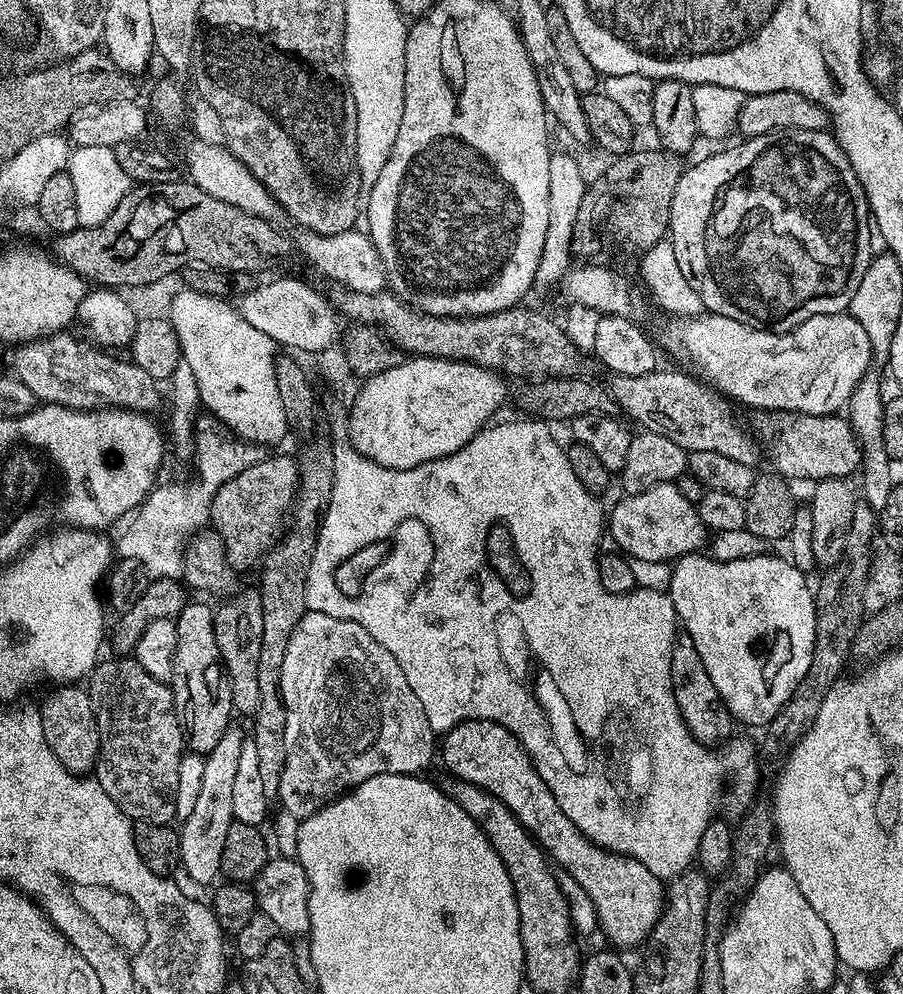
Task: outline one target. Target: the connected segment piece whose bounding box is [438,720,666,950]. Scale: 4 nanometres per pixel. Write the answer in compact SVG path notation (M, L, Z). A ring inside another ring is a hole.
M470 720L460 724L443 737L438 756L444 759L451 775L493 792L520 819L520 824L551 861L581 884L594 904L599 931L616 940L617 949L636 948L651 937L652 927L664 913L665 881L650 874L642 862L623 856L621 852L608 852L586 838L586 834L582 834L582 830L562 814L558 798L550 794L550 786L542 782L530 754L516 735L506 730L506 726L489 720Z

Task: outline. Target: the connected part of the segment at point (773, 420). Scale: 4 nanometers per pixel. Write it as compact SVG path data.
M756 410L751 413L750 432L758 441L761 449L772 459L779 475L789 481L829 480L830 478L848 478L859 473L862 468L860 443L851 424L843 415L811 416L801 412L766 412Z

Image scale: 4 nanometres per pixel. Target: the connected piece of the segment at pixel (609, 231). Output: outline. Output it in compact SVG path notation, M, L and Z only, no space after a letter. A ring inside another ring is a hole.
M633 150L615 157L616 160L596 181L589 183L584 189L582 206L578 210L578 222L574 222L572 247L584 258L596 258L607 246L608 240L625 240L632 248L643 250L654 246L658 241L668 236L670 222L670 206L672 191L678 186L678 178L682 171L681 157L671 152L655 150L656 152L639 152Z

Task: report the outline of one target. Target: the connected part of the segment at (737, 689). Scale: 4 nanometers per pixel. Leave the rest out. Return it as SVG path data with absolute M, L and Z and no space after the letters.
M691 552L689 556L681 556L672 564L672 577L666 589L668 597L674 602L679 627L690 638L694 638L694 646L706 665L706 674L710 674L710 682L714 682L714 690L718 690L722 702L728 707L728 713L739 723L741 720L744 724L761 724L761 726L767 726L779 714L779 711L786 706L787 700L794 694L802 678L805 677L810 667L811 655L814 654L815 642L815 598L810 594L810 586L808 590L808 584L804 581L807 579L802 578L802 573L795 568L791 559L783 556L783 560L780 556L772 555L765 554L741 560L713 560L711 555Z

